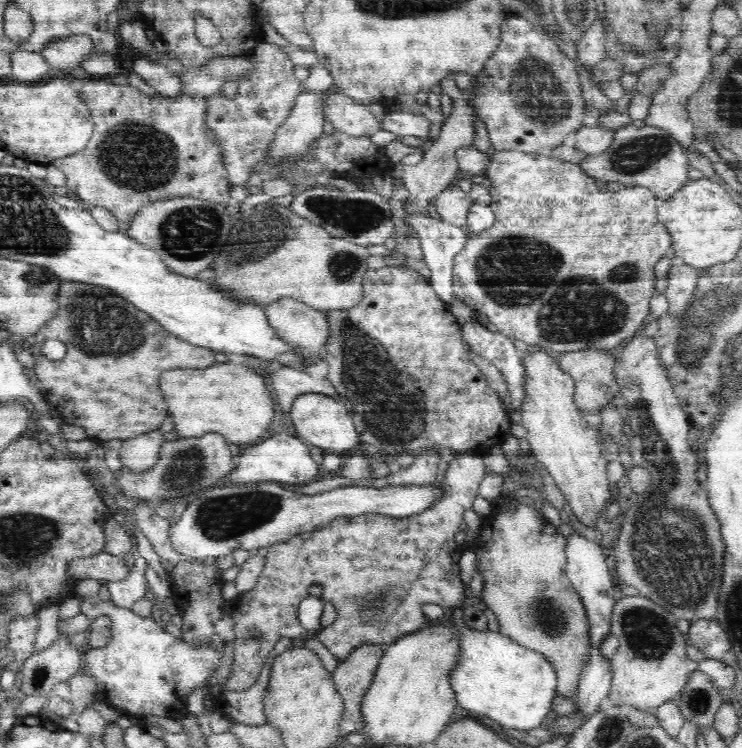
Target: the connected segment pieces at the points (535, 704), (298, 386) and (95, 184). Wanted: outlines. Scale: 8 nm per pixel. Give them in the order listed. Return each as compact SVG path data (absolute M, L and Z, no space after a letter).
M465 621L462 629L460 664L450 678L460 708L490 716L502 727L530 730L545 726L551 719L558 684L551 661L543 653L524 648L499 632L472 630Z
M284 367L275 369L269 372L268 382L270 382L270 389L274 390L278 396L278 406L283 413L284 424L289 428L289 434L294 436L296 432L289 414L297 396L306 392L316 392L337 399L336 389L327 378L313 378L304 369Z
M104 78L101 80L95 80L92 82L86 82L84 84L84 90L82 90L82 101L86 103L86 106L91 110L91 118L95 121L94 134L91 136L91 142L84 148L83 151L71 154L57 159L52 164L64 172L67 180L67 190L71 196L76 196L84 203L85 207L102 207L107 208L110 212L114 213L114 216L120 223L131 222L134 215L138 214L139 208L142 208L145 204L154 202L156 200L164 200L165 197L174 196L192 196L210 201L228 201L231 202L230 188L232 184L228 180L228 173L224 163L224 148L222 143L215 136L215 131L211 127L208 127L206 123L207 118L207 99L205 97L192 97L182 94L178 97L164 97L162 95L152 97L144 94L141 90L130 86L129 84L120 84L115 80Z

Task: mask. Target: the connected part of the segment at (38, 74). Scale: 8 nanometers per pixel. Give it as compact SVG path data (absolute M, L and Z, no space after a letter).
M14 51L10 53L11 74L16 83L43 82L49 77L51 66L42 58L42 53Z

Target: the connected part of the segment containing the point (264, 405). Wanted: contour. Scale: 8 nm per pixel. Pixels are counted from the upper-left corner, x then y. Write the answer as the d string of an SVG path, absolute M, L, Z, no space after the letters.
M228 360L203 369L164 371L159 380L158 395L173 420L173 436L198 437L207 432L224 434L234 444L262 440L269 435L274 420L274 400L266 380L252 367L235 365Z

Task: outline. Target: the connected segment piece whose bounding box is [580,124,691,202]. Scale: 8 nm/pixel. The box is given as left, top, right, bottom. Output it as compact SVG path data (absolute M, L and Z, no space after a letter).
M621 126L615 129L611 145L594 156L586 157L582 168L602 182L619 182L624 187L646 187L661 201L668 200L689 180L691 165L683 146L665 130L652 126Z

